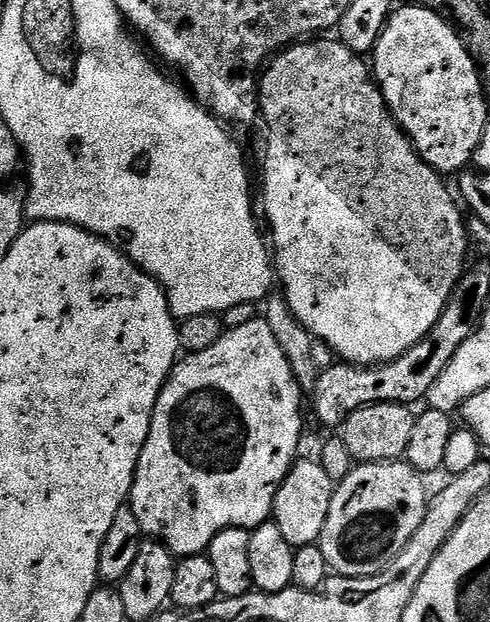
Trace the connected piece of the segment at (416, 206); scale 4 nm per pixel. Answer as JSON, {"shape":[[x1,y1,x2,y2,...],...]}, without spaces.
{"shape":[[311,39,282,50,266,66,257,90,261,121,267,124,267,154,263,157,263,209,267,212,267,225,271,228,269,241,273,246,273,269,278,284,279,281,283,284,281,292,293,315,297,315,299,322,310,331,316,342,323,344,324,341,339,356,336,358,340,362,349,365,388,365,390,361,405,355,409,347,423,340,437,319,441,319,441,311,447,306,447,297,465,272,463,260,467,257,469,246,468,222,463,219,464,210,457,197,455,202,454,195,447,190,443,182,446,180,419,158,415,144,395,122,395,116,391,114,391,108,387,106,387,100,383,98,368,62,366,65,363,62,366,60,360,54,349,51,338,39,323,40,327,39]]}

